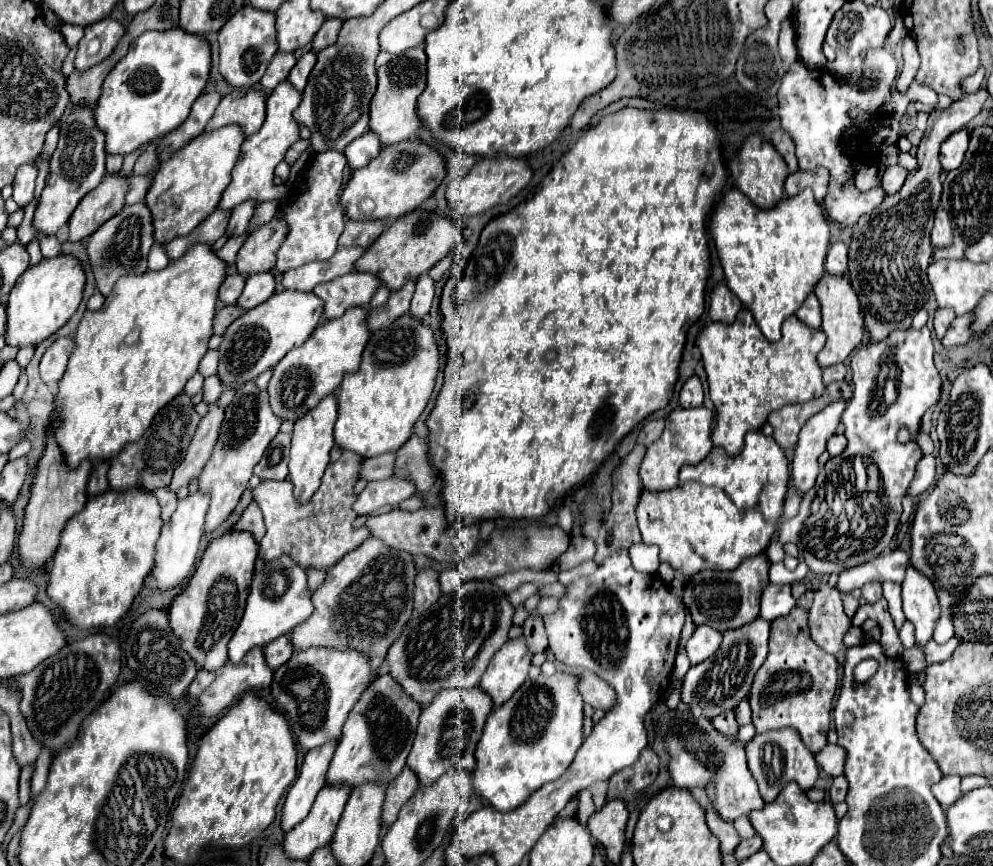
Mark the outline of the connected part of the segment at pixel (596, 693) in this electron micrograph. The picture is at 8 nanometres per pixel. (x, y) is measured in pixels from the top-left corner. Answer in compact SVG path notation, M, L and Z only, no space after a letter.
M588 670L580 672L580 686L578 688L580 688L584 702L590 702L590 706L594 706L594 708L608 712L608 708L612 708L612 704L616 704L616 694L612 692L612 688Z

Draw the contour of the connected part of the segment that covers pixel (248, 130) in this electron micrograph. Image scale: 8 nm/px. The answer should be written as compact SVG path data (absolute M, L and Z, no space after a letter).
M258 88L234 90L224 96L220 106L216 108L212 120L208 122L208 130L216 130L226 124L240 124L246 136L252 136L260 130L266 118L266 98L268 94Z

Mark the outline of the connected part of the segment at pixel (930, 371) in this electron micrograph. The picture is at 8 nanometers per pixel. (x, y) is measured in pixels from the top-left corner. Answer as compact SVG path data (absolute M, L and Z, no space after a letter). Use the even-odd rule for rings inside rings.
M924 326L920 330L908 330L908 332L892 332L882 342L872 342L864 348L860 348L852 358L852 370L854 370L854 392L848 402L848 408L842 414L842 424L846 426L844 436L848 438L848 446L842 452L842 456L866 456L870 458L878 468L882 476L884 492L900 493L900 502L906 496L916 464L922 458L922 450L916 444L916 440L910 440L902 444L898 440L898 432L902 428L908 428L908 432L914 436L920 428L920 420L924 412L940 398L940 376L932 362L932 338L930 330ZM892 370L896 372L894 382L898 388L898 398L894 404L888 404L884 400L884 384L890 378Z

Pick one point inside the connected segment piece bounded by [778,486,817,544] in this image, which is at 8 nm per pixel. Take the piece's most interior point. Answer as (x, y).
(791, 530)

